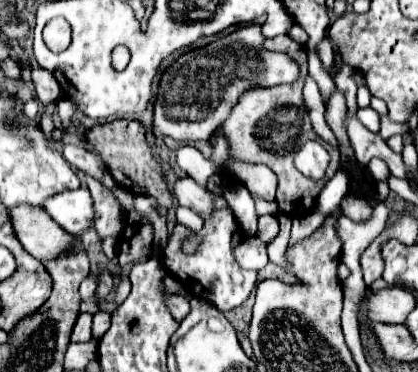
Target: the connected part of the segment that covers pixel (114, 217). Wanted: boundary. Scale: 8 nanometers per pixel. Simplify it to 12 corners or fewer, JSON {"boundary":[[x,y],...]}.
{"boundary":[[93,177],[93,195],[101,239],[119,237],[125,225],[119,201]]}

